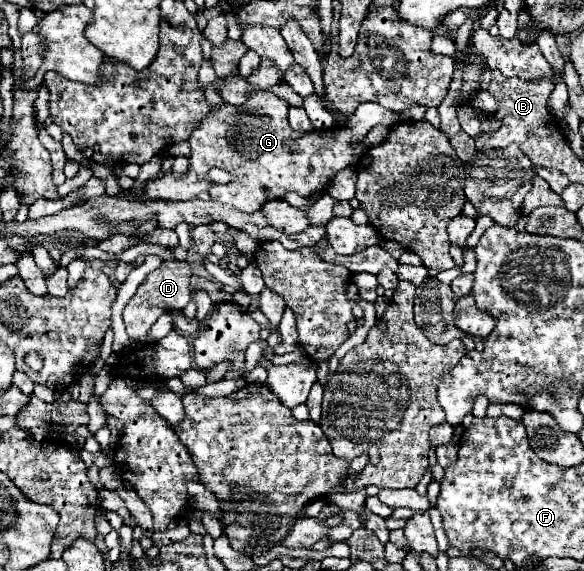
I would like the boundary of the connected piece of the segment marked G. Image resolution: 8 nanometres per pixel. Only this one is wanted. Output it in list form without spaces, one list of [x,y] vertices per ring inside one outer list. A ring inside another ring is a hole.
[[[249,90],[249,94],[249,100],[241,106],[225,104],[217,110],[211,110],[201,120],[201,124],[197,124],[189,138],[189,170],[183,176],[165,174],[161,178],[149,180],[143,190],[143,200],[195,200],[201,190],[209,190],[211,200],[233,206],[239,212],[253,214],[261,210],[267,200],[283,198],[289,192],[297,192],[299,196],[309,198],[313,194],[327,192],[335,174],[357,160],[355,148],[361,144],[369,128],[377,124],[393,126],[401,120],[417,122],[423,120],[427,112],[427,106],[423,104],[411,104],[403,112],[391,112],[375,102],[363,102],[351,116],[347,116],[345,126],[331,130],[295,132],[287,120],[287,100],[277,98],[267,90]],[[213,166],[231,172],[233,180],[225,186],[209,188],[207,172]]]

